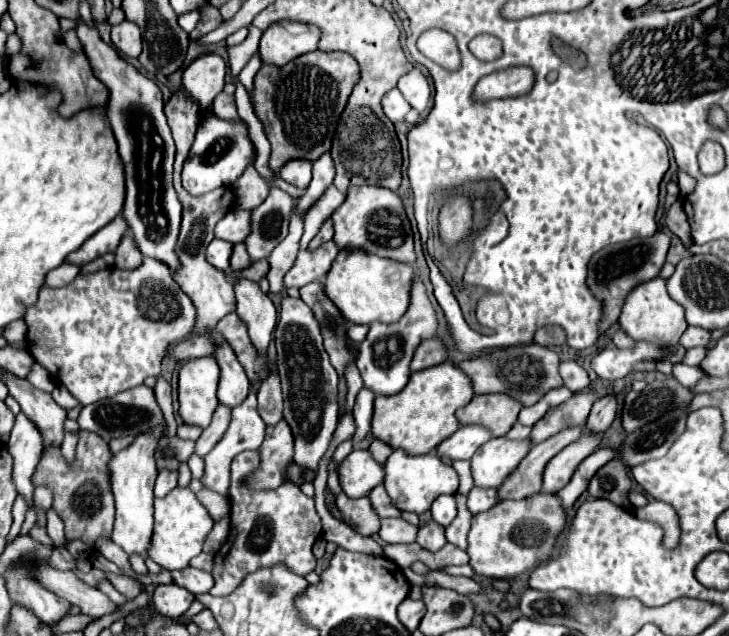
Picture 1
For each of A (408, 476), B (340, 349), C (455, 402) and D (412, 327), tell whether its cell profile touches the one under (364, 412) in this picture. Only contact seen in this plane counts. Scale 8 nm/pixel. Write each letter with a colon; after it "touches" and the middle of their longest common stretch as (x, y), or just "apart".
A: apart
B: apart
C: touches (372, 413)
D: touches (369, 389)

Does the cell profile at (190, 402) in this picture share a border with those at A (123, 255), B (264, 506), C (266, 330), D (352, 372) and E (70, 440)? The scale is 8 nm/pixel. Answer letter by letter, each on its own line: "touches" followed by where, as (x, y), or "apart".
A: apart
B: apart
C: apart
D: apart
E: apart

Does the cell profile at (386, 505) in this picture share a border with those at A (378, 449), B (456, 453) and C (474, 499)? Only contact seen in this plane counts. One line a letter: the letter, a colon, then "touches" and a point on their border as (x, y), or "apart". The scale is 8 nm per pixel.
A: apart
B: apart
C: apart

